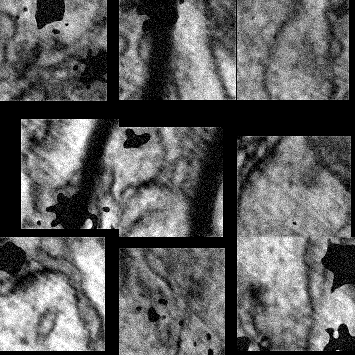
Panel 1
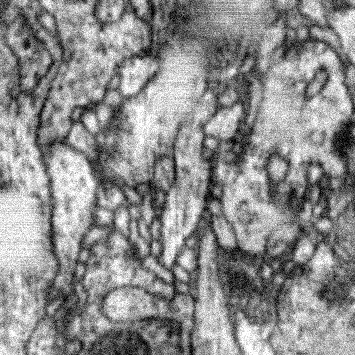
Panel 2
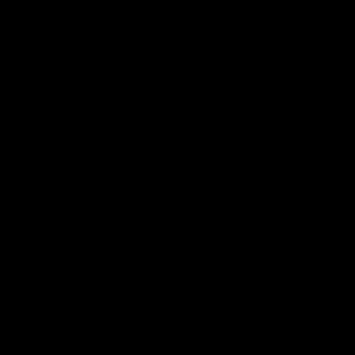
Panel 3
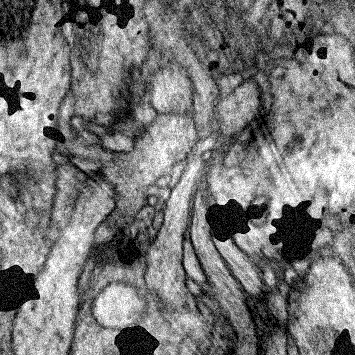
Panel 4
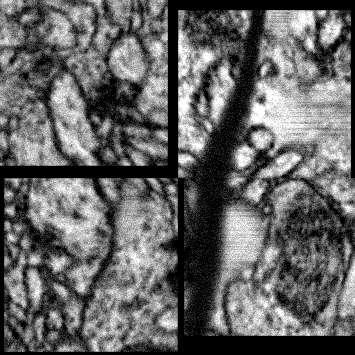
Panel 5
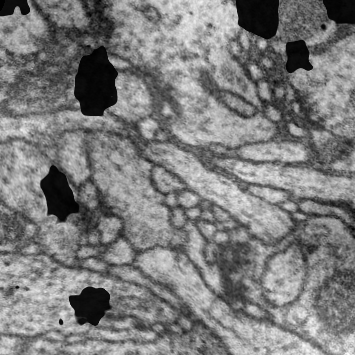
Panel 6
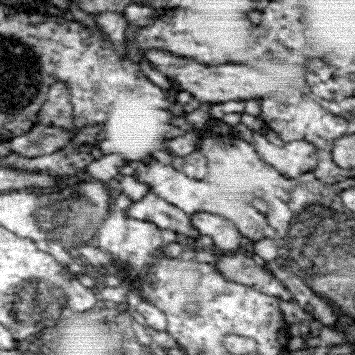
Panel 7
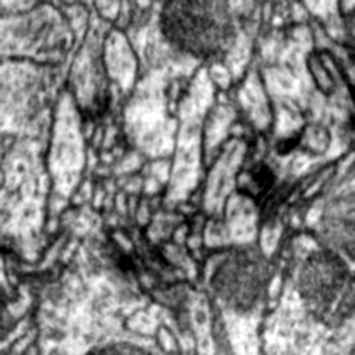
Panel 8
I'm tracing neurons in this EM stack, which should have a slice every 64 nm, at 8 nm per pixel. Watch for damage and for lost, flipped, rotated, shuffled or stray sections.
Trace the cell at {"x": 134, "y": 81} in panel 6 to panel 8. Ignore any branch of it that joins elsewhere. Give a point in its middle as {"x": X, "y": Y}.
{"x": 223, "y": 116}

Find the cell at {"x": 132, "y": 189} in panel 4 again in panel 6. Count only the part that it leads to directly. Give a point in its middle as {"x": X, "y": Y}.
{"x": 122, "y": 174}

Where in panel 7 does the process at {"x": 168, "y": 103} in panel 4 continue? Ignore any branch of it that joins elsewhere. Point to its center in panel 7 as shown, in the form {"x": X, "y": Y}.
{"x": 295, "y": 157}

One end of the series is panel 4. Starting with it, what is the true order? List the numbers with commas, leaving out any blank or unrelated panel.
4, 6, 1, 2, 7, 8, 5

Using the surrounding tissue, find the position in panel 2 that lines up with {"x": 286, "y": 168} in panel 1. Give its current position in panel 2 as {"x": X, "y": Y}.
{"x": 315, "y": 285}

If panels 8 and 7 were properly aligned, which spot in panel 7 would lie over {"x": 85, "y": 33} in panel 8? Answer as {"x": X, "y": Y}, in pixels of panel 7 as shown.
{"x": 331, "y": 120}

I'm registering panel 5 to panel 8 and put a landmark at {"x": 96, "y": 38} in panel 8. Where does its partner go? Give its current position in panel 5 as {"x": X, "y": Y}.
{"x": 104, "y": 45}

